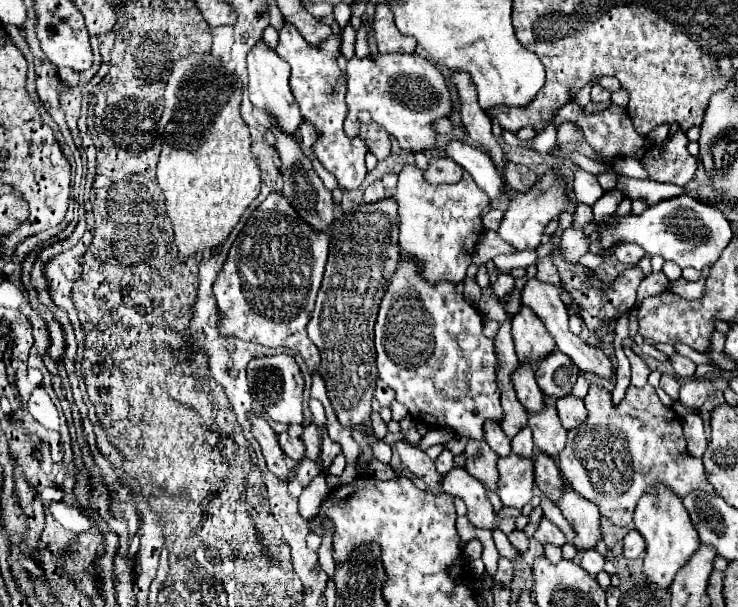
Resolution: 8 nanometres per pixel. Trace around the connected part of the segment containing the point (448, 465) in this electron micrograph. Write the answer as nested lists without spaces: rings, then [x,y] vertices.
[[[444,448],[442,454],[436,458],[436,470],[444,476],[444,474],[448,474],[454,466],[456,466],[456,464],[454,464],[454,454]]]

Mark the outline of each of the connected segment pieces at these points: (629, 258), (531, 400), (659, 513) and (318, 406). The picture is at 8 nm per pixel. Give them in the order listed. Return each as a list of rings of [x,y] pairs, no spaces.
[[[620,244],[620,248],[614,248],[614,256],[622,262],[622,264],[628,264],[628,266],[636,266],[644,256],[646,252],[636,246],[636,244]]]
[[[524,364],[518,366],[516,372],[512,374],[512,382],[518,394],[520,404],[528,410],[528,412],[540,412],[544,406],[544,394],[540,392],[536,380],[534,380],[534,368],[532,364]]]
[[[664,484],[650,486],[636,506],[634,526],[646,540],[644,574],[648,574],[648,578],[660,588],[670,586],[676,572],[690,560],[690,556],[700,546],[694,524],[686,512],[682,500],[676,496],[676,492],[672,492]]]
[[[311,398],[309,402],[309,408],[313,416],[313,422],[317,426],[322,427],[327,421],[326,413],[322,403],[316,399]]]

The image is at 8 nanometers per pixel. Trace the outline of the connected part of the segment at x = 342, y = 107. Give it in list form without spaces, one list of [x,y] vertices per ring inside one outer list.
[[[286,22],[286,26],[280,32],[280,42],[276,48],[276,54],[286,60],[292,68],[290,74],[290,88],[296,96],[296,102],[300,104],[300,112],[306,122],[310,122],[316,128],[316,142],[314,142],[314,154],[322,162],[322,166],[332,172],[340,186],[344,190],[358,188],[366,176],[366,144],[358,137],[350,138],[344,134],[344,118],[346,118],[346,84],[344,76],[338,68],[338,56],[340,56],[340,44],[342,38],[331,34],[320,46],[308,44],[302,34]]]

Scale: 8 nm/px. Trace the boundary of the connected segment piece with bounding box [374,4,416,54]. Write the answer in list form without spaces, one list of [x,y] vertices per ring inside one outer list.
[[[378,4],[376,16],[374,16],[374,32],[376,32],[376,40],[378,40],[378,50],[382,54],[416,50],[416,38],[404,36],[398,32],[398,28],[394,24],[394,14],[388,4]]]

